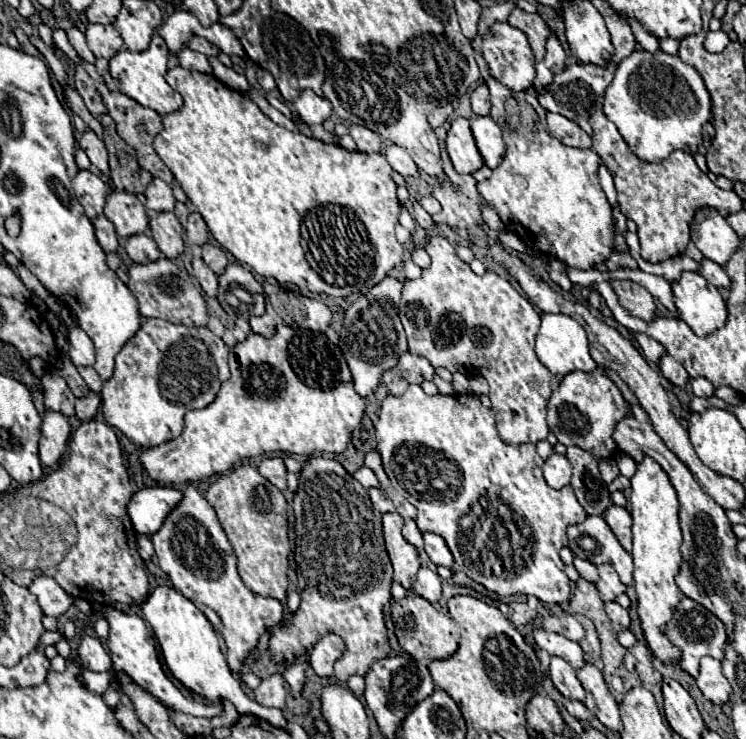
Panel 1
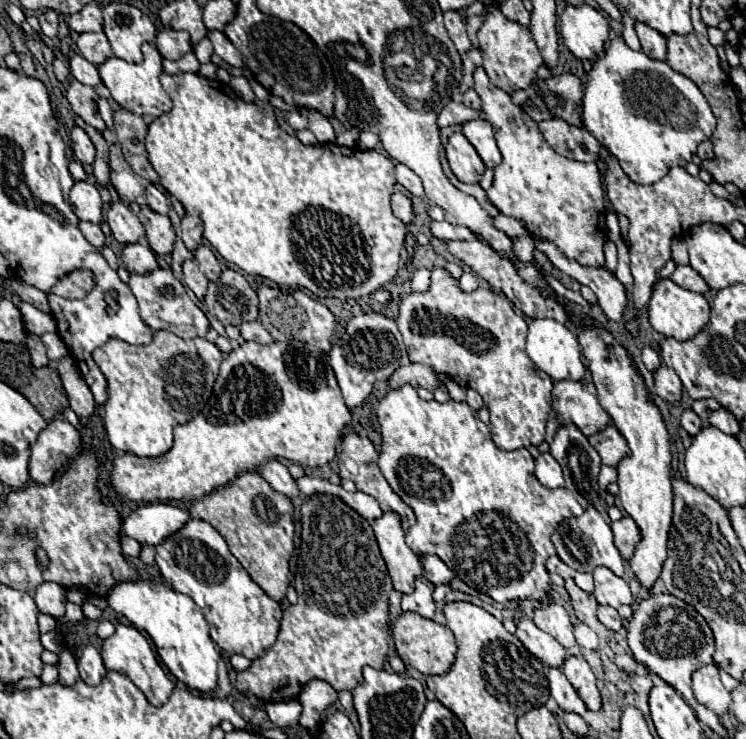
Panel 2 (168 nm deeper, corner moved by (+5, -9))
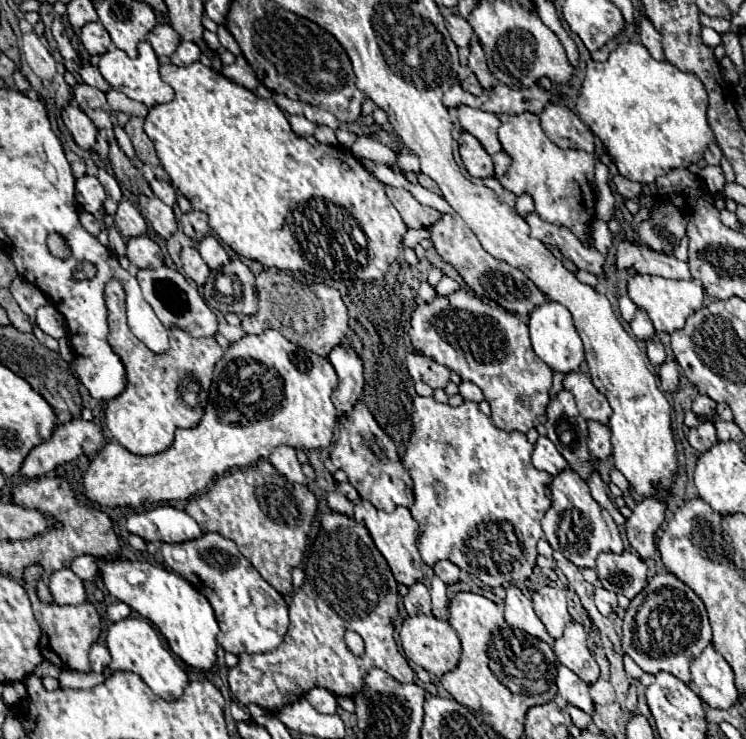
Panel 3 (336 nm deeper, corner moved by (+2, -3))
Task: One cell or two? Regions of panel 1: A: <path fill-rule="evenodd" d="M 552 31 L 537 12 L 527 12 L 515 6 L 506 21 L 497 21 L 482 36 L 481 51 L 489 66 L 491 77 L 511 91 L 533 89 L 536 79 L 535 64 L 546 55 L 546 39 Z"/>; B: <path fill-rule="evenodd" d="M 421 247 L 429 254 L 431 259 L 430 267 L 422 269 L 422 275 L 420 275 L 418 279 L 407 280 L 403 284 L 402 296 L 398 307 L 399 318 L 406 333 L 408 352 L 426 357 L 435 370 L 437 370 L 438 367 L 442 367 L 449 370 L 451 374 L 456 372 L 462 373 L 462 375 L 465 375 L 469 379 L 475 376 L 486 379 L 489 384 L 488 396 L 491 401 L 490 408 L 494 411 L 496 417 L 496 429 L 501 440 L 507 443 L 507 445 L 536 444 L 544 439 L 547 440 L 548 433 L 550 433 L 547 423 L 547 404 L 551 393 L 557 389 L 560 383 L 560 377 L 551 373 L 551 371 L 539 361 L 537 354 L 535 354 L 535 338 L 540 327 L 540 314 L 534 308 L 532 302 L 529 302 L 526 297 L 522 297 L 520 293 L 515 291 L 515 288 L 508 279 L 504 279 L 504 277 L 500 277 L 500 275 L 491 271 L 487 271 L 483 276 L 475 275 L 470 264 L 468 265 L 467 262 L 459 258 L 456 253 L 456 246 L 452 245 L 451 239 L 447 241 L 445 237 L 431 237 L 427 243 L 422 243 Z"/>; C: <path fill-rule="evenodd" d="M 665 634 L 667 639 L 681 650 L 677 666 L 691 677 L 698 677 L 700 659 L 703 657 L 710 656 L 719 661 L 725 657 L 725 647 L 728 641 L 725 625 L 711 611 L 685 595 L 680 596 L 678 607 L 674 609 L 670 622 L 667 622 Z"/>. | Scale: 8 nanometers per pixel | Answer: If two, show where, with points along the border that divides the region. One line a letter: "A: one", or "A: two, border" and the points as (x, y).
A: two, border (507, 22), (516, 26), (526, 36), (530, 49), (537, 60)
B: one
C: one

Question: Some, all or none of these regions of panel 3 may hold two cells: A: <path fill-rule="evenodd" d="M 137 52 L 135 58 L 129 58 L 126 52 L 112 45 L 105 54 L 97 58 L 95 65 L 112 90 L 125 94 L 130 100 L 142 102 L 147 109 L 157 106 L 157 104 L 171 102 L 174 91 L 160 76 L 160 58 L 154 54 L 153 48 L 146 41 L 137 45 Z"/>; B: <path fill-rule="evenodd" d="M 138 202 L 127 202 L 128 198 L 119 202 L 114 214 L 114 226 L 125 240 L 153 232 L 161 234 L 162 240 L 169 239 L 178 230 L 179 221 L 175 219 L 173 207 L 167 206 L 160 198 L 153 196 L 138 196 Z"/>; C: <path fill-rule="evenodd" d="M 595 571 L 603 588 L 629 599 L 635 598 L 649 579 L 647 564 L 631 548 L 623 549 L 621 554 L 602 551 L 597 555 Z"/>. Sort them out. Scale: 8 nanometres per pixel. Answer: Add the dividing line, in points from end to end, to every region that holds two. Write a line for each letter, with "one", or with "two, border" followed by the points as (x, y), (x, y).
A: one
B: two, border (136, 203), (138, 211), (149, 228)
C: one

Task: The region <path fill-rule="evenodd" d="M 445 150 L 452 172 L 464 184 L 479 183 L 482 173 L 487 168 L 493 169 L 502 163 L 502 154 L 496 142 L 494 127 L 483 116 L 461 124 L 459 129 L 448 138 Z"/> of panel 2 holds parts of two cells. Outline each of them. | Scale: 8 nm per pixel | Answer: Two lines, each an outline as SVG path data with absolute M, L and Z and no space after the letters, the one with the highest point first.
M485 117L469 120L461 124L459 129L468 142L474 146L486 168L493 169L502 163L502 154L496 142L494 127L488 120L485 120Z
M456 129L454 134L448 138L445 150L448 164L460 182L479 183L482 173L487 169L486 165L460 129Z

